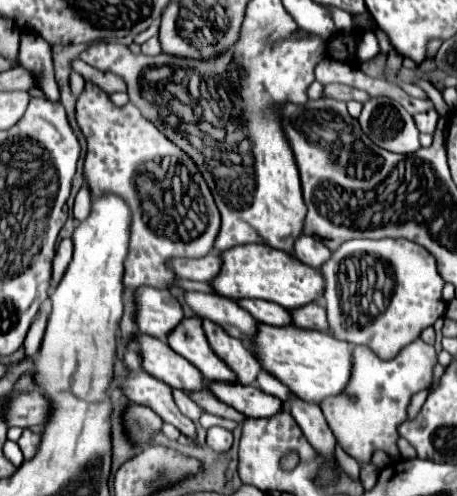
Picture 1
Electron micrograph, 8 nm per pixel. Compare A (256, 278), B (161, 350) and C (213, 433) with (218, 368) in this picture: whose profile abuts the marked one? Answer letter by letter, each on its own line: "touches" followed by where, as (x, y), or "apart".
A: apart
B: touches (188, 361)
C: apart

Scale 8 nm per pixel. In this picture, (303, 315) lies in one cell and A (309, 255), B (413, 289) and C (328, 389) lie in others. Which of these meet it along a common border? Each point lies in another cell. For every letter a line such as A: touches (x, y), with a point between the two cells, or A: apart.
A: apart
B: touches (326, 315)
C: touches (310, 329)

